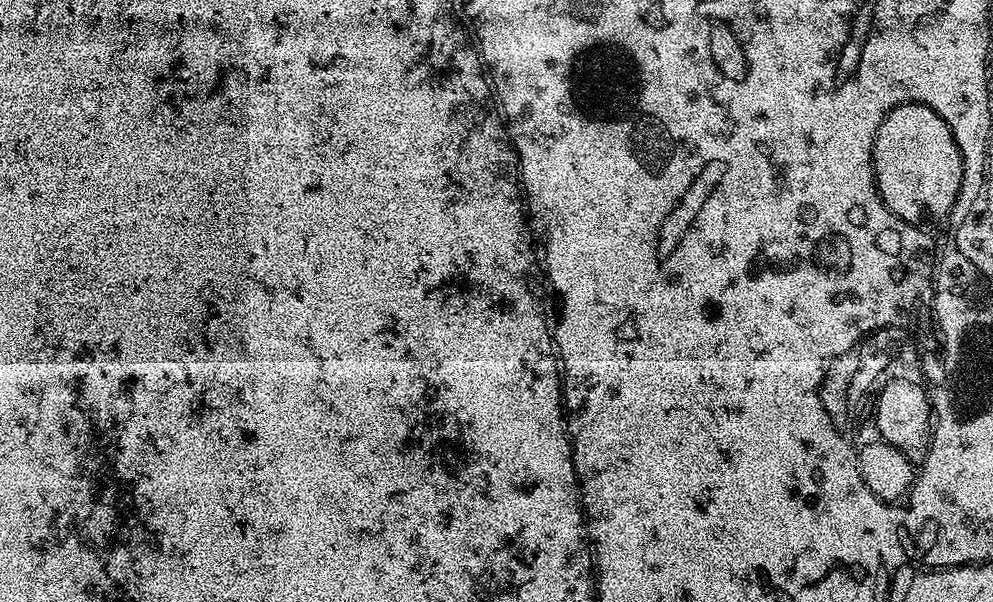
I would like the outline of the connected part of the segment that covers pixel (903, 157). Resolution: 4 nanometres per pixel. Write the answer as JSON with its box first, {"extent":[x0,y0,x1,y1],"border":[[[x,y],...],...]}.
{"extent":[872,104,965,212],"border":[[[903,104],[884,119],[876,131],[872,161],[878,166],[879,172],[884,172],[884,180],[892,180],[892,184],[928,184],[928,188],[952,188],[952,192],[944,192],[944,196],[953,196],[955,200],[924,200],[924,212],[944,212],[945,208],[940,208],[940,204],[955,208],[957,200],[961,199],[962,185],[965,183],[962,154],[954,142],[950,126],[924,104]]]}

